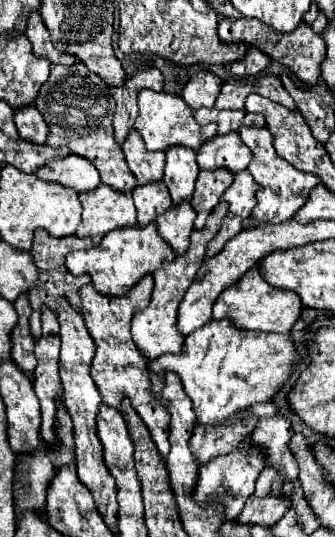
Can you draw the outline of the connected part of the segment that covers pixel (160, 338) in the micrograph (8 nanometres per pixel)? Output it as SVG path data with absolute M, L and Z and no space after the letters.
M220 202L208 216L206 226L202 230L194 230L190 236L190 248L186 250L184 256L178 256L174 262L164 262L156 272L154 272L154 292L152 292L152 300L148 304L148 308L140 310L134 314L132 318L132 340L138 346L138 350L148 358L148 362L160 358L162 354L176 354L182 352L182 344L184 344L184 336L178 334L178 326L176 326L176 318L178 318L178 304L186 292L186 288L194 282L194 276L204 260L204 252L206 252L206 244L216 236L222 218L226 216L228 206L224 202Z

